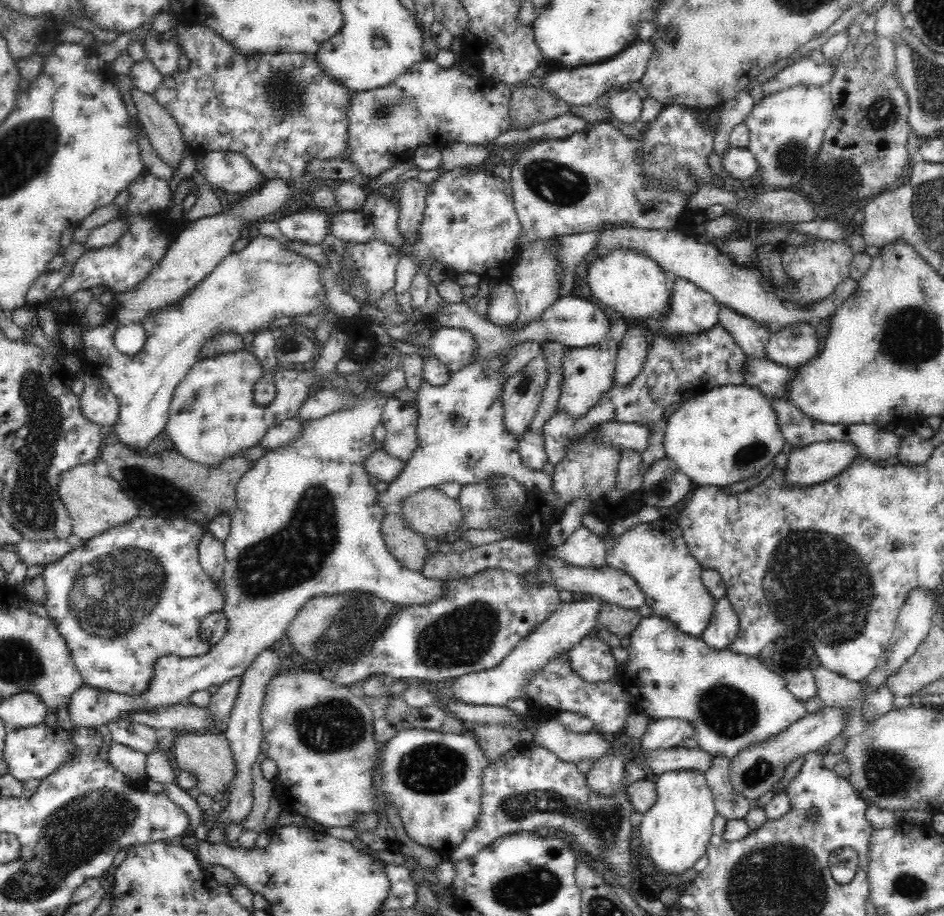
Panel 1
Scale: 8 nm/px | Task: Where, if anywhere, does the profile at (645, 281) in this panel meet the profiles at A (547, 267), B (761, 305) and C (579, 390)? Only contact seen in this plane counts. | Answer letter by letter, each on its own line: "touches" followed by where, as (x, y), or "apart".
A: apart
B: touches (651, 259)
C: touches (611, 308)

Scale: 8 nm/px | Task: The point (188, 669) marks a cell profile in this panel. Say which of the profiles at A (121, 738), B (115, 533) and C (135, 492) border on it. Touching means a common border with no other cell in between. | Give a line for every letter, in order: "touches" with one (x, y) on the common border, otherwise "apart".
A: touches (113, 720)
B: touches (152, 674)
C: touches (237, 487)

